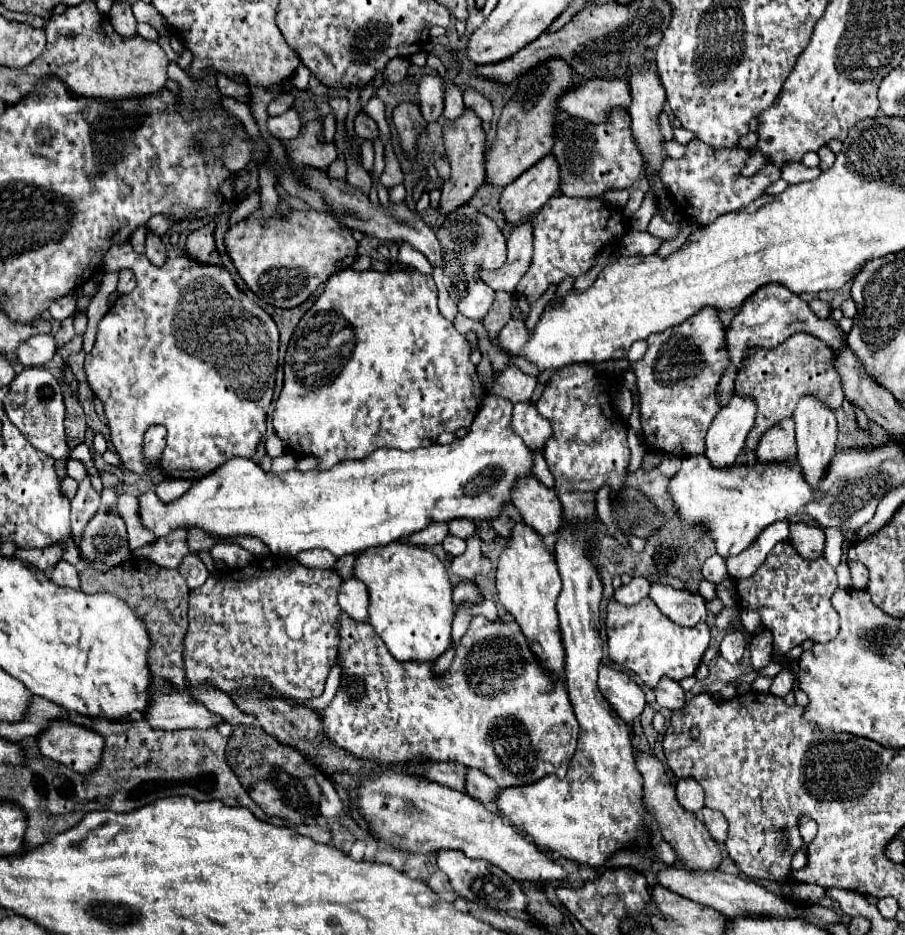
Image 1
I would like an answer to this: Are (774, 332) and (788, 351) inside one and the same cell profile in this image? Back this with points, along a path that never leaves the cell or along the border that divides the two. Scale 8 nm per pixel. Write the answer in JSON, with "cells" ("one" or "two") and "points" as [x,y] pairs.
{"cells":"two","points":[[745,359],[750,356],[749,352],[752,349],[775,349],[797,332],[812,334],[828,346]]}

